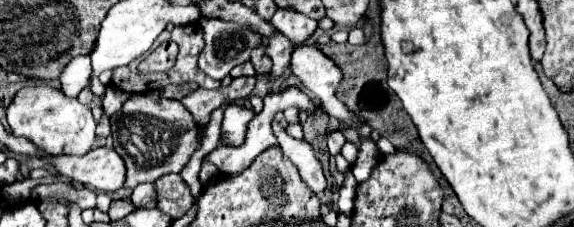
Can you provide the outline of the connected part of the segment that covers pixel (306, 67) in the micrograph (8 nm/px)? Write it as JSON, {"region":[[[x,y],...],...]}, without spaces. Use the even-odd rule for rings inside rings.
{"region":[[[298,46],[292,54],[290,70],[304,84],[304,88],[322,100],[322,106],[330,116],[348,124],[350,110],[334,94],[342,80],[342,72],[330,58],[326,58],[316,46]]]}

